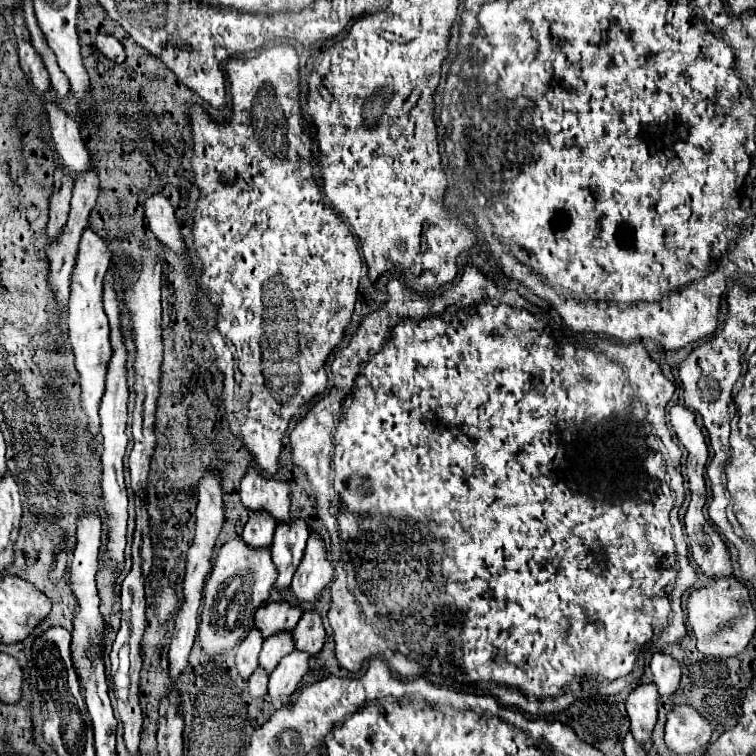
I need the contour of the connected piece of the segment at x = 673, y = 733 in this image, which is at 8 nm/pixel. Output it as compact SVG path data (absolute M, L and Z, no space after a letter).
M677 704L667 714L665 744L671 750L687 754L707 746L709 738L711 738L711 726L693 706Z

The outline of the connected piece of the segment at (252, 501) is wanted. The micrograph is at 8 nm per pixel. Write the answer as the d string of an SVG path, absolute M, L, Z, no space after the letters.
M247 468L241 480L241 500L249 510L267 510L275 516L275 520L287 520L291 486L275 476L265 478L257 468Z

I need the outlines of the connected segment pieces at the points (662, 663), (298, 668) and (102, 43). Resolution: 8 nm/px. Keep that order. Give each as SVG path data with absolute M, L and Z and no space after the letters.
M655 652L651 658L651 670L653 682L659 688L659 696L671 696L677 690L681 678L679 662L665 652Z
M293 650L291 654L283 656L269 676L269 694L281 702L287 702L307 672L307 662L309 654L301 650Z
M99 34L97 36L97 48L113 62L121 64L125 60L125 50L123 50L123 44L113 38L113 36L105 36L105 34Z

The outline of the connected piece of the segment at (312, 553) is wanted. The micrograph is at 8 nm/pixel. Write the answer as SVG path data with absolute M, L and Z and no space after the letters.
M311 532L301 564L297 566L297 572L293 576L291 590L297 594L301 606L313 604L315 598L331 580L333 580L333 568L327 560L325 542L319 538L319 534Z

